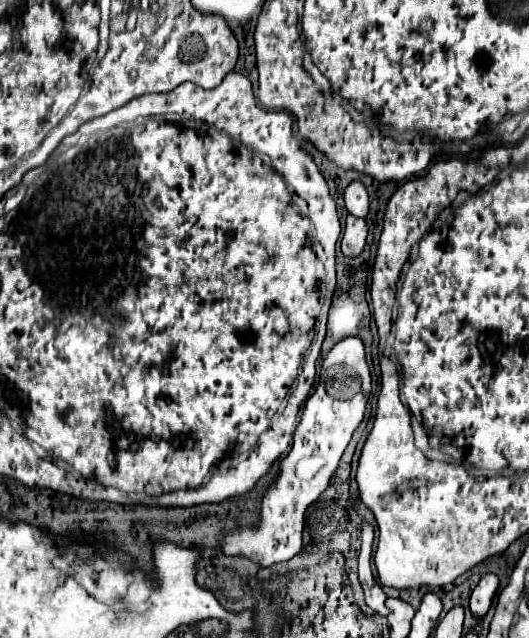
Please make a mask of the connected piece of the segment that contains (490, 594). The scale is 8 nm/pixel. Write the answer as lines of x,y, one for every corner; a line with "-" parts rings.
494,573
482,575
480,583
476,585
476,589
470,595
470,609
476,617
486,615
486,611
492,605
492,599
496,595
496,589
498,589
498,577

